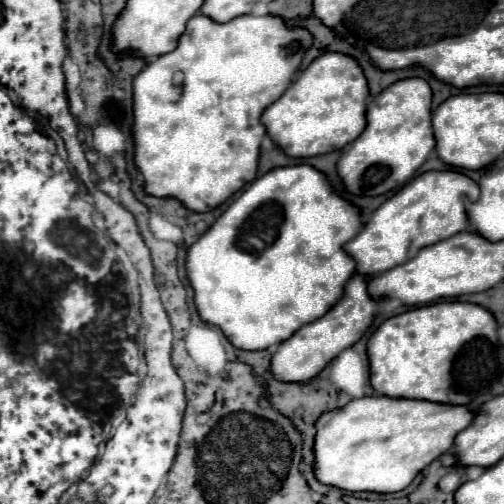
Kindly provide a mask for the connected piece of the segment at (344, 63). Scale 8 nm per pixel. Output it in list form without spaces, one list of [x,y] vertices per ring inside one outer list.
[[[324,53],[304,69],[284,95],[262,113],[260,121],[270,139],[296,159],[316,157],[346,147],[362,131],[362,107],[368,97],[368,83],[358,63],[340,53]]]

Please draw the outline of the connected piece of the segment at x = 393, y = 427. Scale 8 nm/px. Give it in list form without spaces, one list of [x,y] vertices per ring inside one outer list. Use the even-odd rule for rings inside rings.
[[[384,395],[352,399],[340,409],[326,411],[316,421],[314,437],[314,477],[326,487],[338,487],[344,491],[374,491],[396,493],[410,485],[410,481],[436,457],[450,451],[454,435],[470,423],[468,407],[442,407],[442,403],[426,403],[416,399],[390,399]]]

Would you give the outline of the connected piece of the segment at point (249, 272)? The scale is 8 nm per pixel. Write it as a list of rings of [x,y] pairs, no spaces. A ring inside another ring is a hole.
[[[292,165],[292,167],[278,167],[268,171],[266,175],[258,177],[256,181],[252,181],[242,195],[214,221],[214,225],[196,241],[188,247],[186,251],[186,277],[194,289],[194,305],[196,311],[200,315],[200,319],[208,325],[216,325],[222,329],[222,333],[226,335],[226,339],[236,347],[236,349],[248,349],[248,351],[258,351],[258,349],[268,349],[274,347],[282,341],[286,341],[294,331],[298,331],[298,327],[312,323],[314,319],[320,319],[328,309],[330,303],[338,301],[338,295],[342,295],[342,287],[346,285],[346,281],[354,275],[354,259],[346,259],[346,255],[342,255],[342,247],[346,241],[354,239],[354,235],[358,235],[358,227],[362,227],[362,217],[360,217],[360,209],[350,205],[348,201],[340,199],[330,183],[326,181],[326,177],[316,171],[310,165]]]

